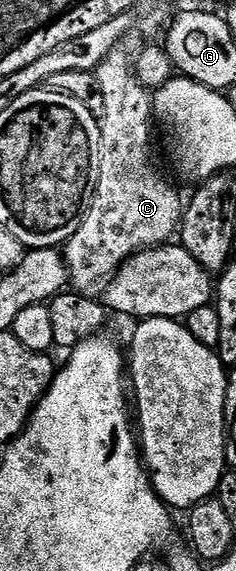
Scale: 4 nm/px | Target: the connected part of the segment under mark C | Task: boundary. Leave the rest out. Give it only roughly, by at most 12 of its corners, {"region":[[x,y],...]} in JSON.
{"region":[[118,47],[97,191],[61,249],[70,284],[102,290],[178,234],[184,198],[151,158],[153,97]]}

